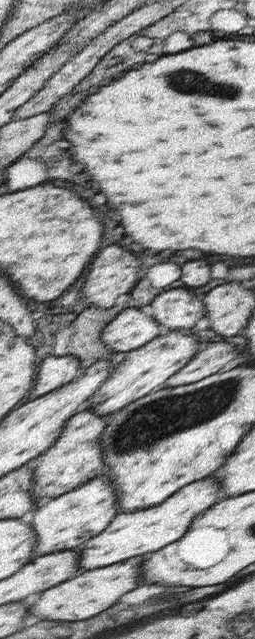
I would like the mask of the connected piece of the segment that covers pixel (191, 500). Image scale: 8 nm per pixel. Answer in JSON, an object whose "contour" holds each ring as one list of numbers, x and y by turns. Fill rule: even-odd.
{"contour":[[205,478,201,482,193,482,189,486,183,486,179,492,172,494,160,505,133,512,119,512,111,521,111,524,93,540,89,540,81,552,81,570,93,570,101,566,109,566,113,562,127,560,131,556,155,552,175,540,179,540,187,528,191,526,191,520,211,508,217,502,219,484,215,478]]}

